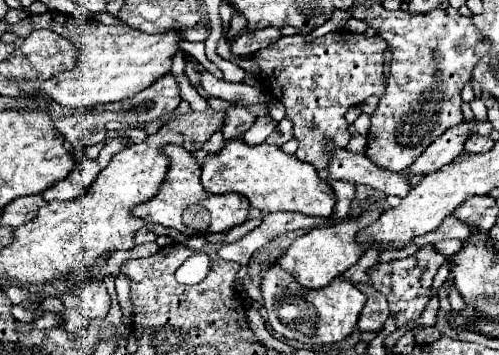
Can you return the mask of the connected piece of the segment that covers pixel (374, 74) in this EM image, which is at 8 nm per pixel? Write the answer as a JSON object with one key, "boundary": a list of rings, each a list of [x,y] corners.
{"boundary":[[[335,31],[327,33],[323,37],[317,37],[313,41],[307,41],[301,35],[289,35],[281,37],[279,41],[271,43],[269,47],[261,49],[255,57],[257,65],[261,67],[261,83],[265,89],[269,89],[287,109],[287,119],[293,123],[293,139],[299,143],[299,149],[295,157],[299,161],[311,163],[317,171],[325,169],[327,165],[327,153],[323,141],[331,141],[337,147],[345,147],[351,138],[348,124],[345,120],[347,109],[353,105],[363,103],[369,95],[383,95],[385,83],[383,83],[383,59],[381,53],[385,51],[385,43],[375,43],[375,37],[365,39],[359,33],[351,31]]]}

